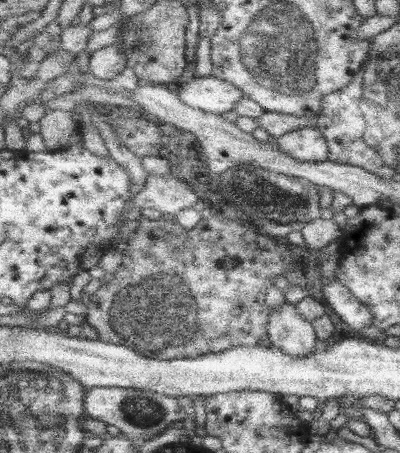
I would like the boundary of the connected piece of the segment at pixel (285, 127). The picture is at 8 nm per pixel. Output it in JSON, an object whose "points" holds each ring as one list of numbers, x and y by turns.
{"points":[[267,111,267,114,255,118,258,123,270,135,273,140,278,140,281,136,305,127,315,127,318,124,319,116,297,117,289,114]]}

